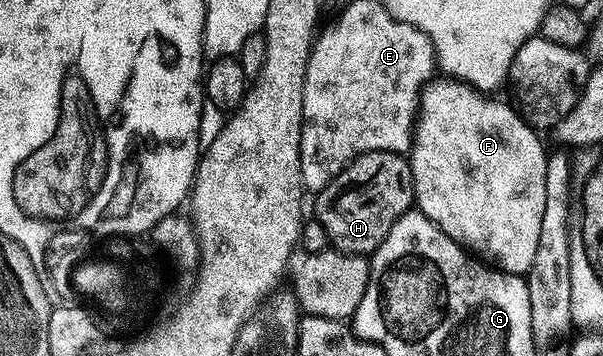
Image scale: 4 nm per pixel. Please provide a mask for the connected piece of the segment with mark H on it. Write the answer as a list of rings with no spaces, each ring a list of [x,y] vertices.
[[[371,151],[356,157],[350,165],[327,187],[316,194],[317,212],[315,218],[322,225],[328,237],[328,244],[339,253],[356,253],[358,255],[371,255],[387,239],[387,231],[391,231],[394,223],[404,213],[414,208],[413,176],[408,160],[400,153],[387,151]]]

